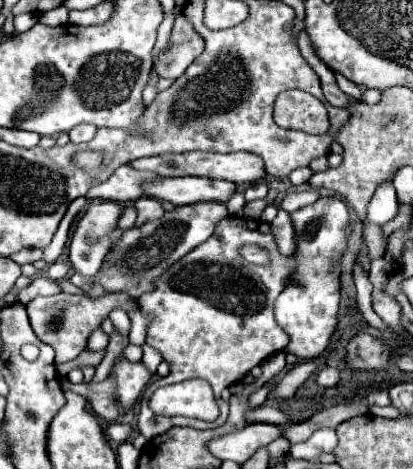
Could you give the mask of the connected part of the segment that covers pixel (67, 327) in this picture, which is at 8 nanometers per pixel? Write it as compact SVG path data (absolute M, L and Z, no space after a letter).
M54 294L48 298L34 298L26 304L26 312L32 324L34 334L40 338L40 342L48 344L56 352L56 362L68 362L74 360L88 344L88 336L92 330L100 328L102 320L114 310L122 308L124 312L134 312L138 310L138 300L130 298L128 294L104 294L98 298L90 296L74 296L74 294Z

